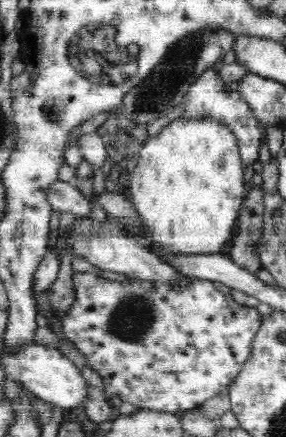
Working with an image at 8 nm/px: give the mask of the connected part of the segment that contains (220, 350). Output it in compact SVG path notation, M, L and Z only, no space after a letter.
M74 271L72 274L72 286L76 293L76 300L70 306L70 310L66 312L66 316L60 319L64 338L71 342L80 354L86 357L86 367L90 367L100 375L102 384L105 384L103 393L107 397L116 396L117 394L122 402L128 402L128 404L133 404L141 409L173 413L196 411L203 402L218 396L238 377L244 364L250 359L254 338L259 332L264 318L264 316L260 315L257 308L242 306L234 302L229 294L223 294L220 290L217 290L212 281L194 279L193 277L185 277L184 282L174 283L173 286L170 286L170 283L146 282L146 280L132 277L128 277L127 281L118 282L118 280L109 280L98 276L94 272Z

